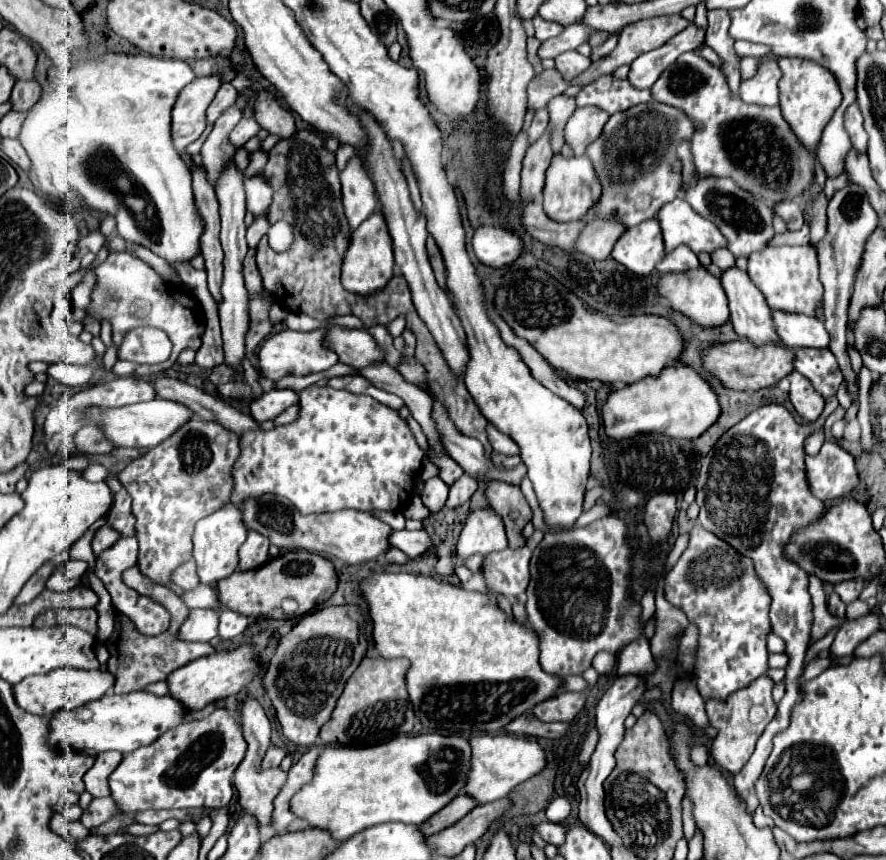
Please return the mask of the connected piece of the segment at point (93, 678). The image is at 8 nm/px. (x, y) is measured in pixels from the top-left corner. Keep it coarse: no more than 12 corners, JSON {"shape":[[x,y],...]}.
{"shape":[[57,668],[13,686],[35,716],[79,708],[113,688],[103,670]]}

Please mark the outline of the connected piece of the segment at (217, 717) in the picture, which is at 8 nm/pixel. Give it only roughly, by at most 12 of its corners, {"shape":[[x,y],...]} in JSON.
{"shape":[[227,710],[125,754],[109,776],[125,816],[223,808],[247,750]]}

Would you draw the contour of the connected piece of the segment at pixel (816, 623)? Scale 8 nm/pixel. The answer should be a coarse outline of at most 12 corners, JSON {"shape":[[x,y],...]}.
{"shape":[[809,576],[813,624],[809,644],[839,628],[845,618],[827,612],[827,596],[817,576]]}

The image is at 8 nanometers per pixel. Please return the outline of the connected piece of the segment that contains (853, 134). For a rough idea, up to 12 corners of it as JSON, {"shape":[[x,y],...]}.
{"shape":[[857,104],[845,112],[845,130],[857,152],[867,150],[867,132]]}

